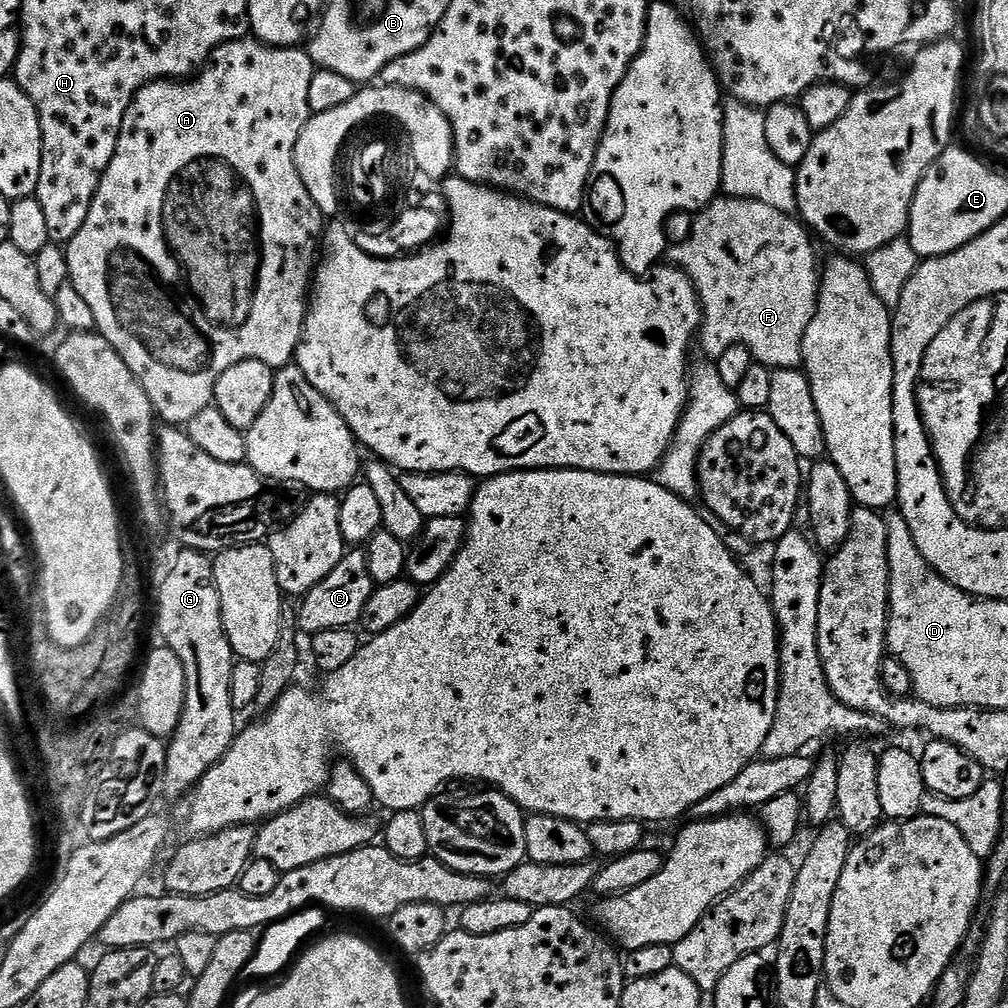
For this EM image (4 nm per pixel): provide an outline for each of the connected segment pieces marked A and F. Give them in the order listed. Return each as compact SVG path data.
M245 38L221 44L203 71L191 78L165 78L147 84L126 110L114 158L102 174L102 182L92 199L90 214L82 230L78 230L66 245L69 281L94 313L95 331L104 336L106 342L118 350L122 362L130 366L134 378L138 378L142 390L146 390L157 417L165 425L187 426L194 414L210 407L218 378L222 378L230 366L257 360L279 370L293 363L296 349L300 347L304 319L308 317L314 269L318 264L318 241L326 231L326 217L314 198L310 198L296 169L298 138L310 115L308 107L313 71L312 57L303 47L278 48L255 38Z
M724 196L712 201L706 208L700 209L695 213L692 221L692 233L686 242L671 245L666 252L666 260L669 265L682 269L690 278L690 282L696 288L696 293L700 299L700 310L702 313L702 327L698 333L699 343L704 343L705 357L715 358L726 354L730 346L746 346L752 352L752 358L755 363L764 364L767 368L800 368L804 362L803 342L806 328L816 313L816 303L820 293L821 269L816 268L816 248L812 245L813 237L809 229L795 215L774 210L774 206L766 206L766 202L754 202L753 200L739 200L733 196Z

